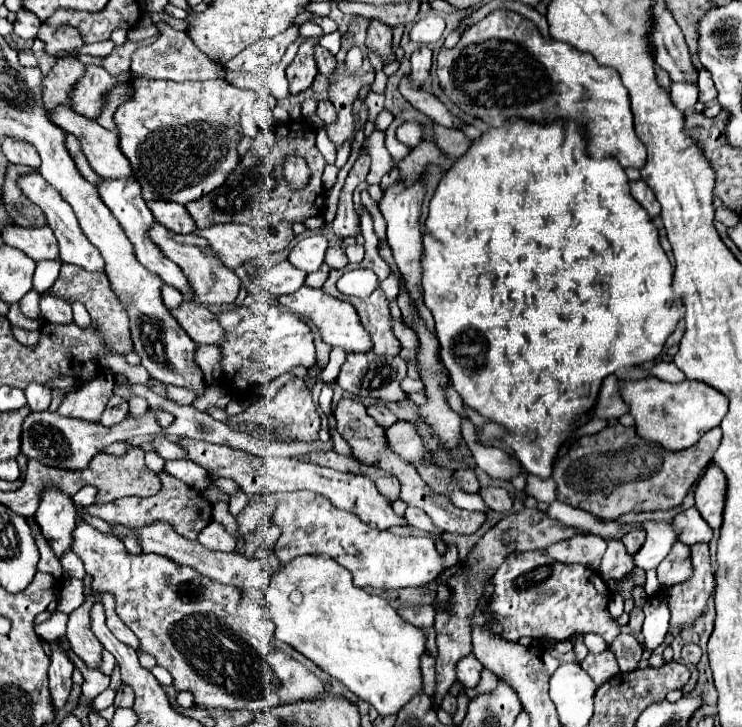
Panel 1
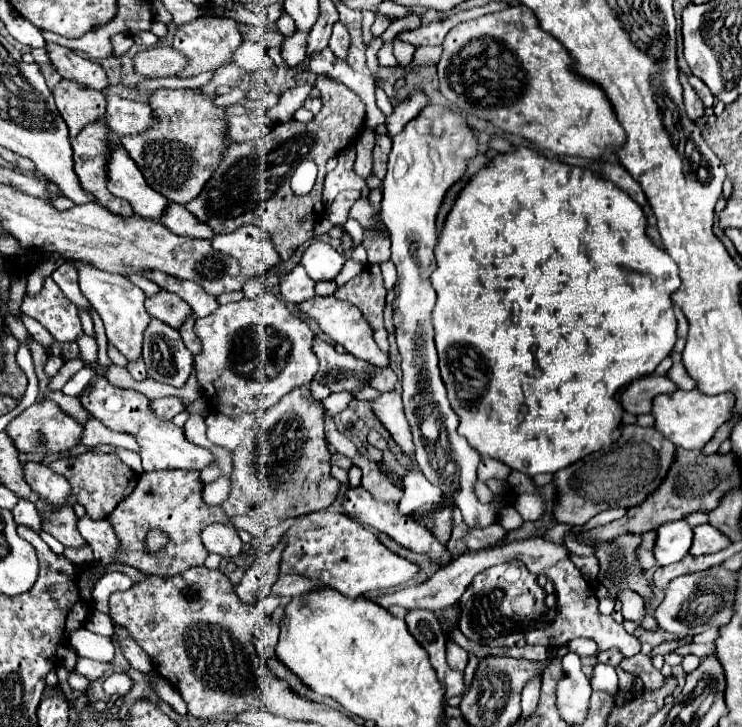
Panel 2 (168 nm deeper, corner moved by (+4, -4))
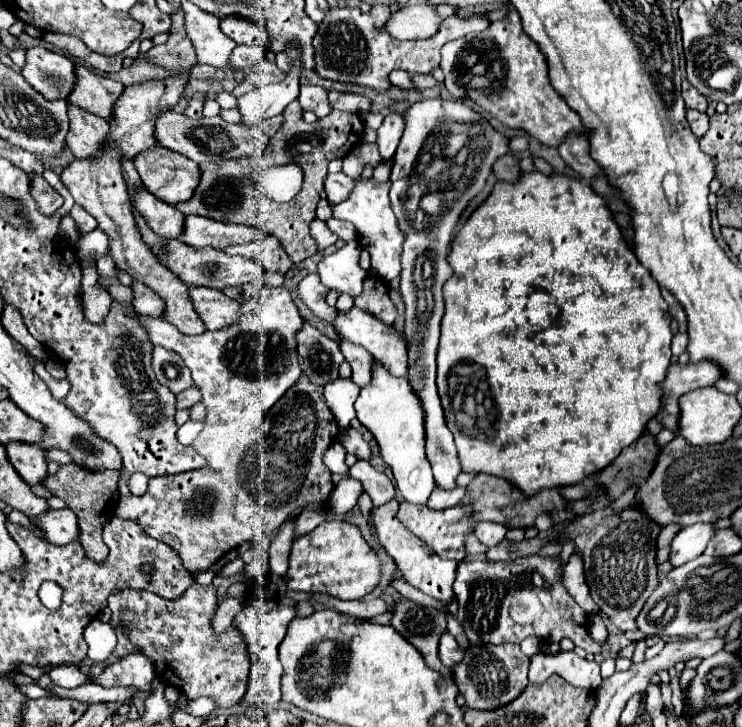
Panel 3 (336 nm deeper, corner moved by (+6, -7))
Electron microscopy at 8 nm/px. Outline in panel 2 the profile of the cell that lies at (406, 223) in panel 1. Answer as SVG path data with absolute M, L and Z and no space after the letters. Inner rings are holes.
M426 105L414 121L410 121L398 137L392 139L392 151L388 159L388 173L384 179L382 219L390 229L392 239L392 261L398 269L398 281L394 285L394 323L396 343L402 355L402 401L410 429L414 433L416 457L422 473L432 485L440 487L442 493L450 495L456 507L462 511L468 527L488 527L498 519L498 511L490 503L480 503L474 495L472 485L476 483L476 469L480 455L458 435L458 417L452 411L446 387L442 385L438 371L438 355L434 345L432 309L436 303L436 291L430 283L430 275L436 269L434 245L438 243L436 215L448 193L448 189L460 181L466 173L468 161L480 153L476 131L468 121L446 105ZM424 421L434 421L438 437L428 437L422 431Z

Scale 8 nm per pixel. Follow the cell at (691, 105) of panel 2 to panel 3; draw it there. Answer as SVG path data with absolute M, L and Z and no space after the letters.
M688 110L688 122L690 122L690 128L692 132L700 138L706 130L708 130L708 114L704 112L696 112L696 110Z

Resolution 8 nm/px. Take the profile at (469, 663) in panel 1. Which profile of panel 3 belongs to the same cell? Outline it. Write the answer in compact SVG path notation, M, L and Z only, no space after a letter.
M446 632L446 634L440 638L440 660L442 660L442 664L448 666L448 668L452 668L452 666L456 666L456 664L462 660L462 656L464 656L464 652L462 652L460 646L456 644L454 636Z

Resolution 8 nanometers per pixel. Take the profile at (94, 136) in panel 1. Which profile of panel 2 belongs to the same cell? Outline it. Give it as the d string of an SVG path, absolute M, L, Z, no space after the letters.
M112 145L108 173L110 173L108 183L110 193L126 199L136 211L136 215L160 221L170 201L146 183L144 175L140 173L140 169L136 167L136 163L130 159L122 145Z

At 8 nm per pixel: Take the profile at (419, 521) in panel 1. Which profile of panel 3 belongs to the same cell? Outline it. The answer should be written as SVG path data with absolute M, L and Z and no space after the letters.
M470 532L470 534L466 534L464 548L466 548L466 552L468 552L468 554L486 553L487 550L487 547L485 547L472 532Z

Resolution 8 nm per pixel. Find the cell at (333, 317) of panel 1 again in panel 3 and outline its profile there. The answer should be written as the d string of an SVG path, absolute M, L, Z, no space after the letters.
M352 306L348 312L336 312L336 318L330 326L338 334L340 340L346 340L346 342L366 348L374 356L374 360L380 360L380 364L384 364L384 368L388 368L388 372L392 372L392 376L406 376L406 366L408 366L406 342L402 336L398 336L394 332L392 326L384 326L372 314L356 308L356 306Z

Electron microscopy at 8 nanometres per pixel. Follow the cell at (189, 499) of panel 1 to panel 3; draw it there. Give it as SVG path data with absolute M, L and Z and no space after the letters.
M206 466L206 468L182 472L182 474L150 478L148 492L144 496L128 494L118 500L116 516L124 518L124 520L136 520L136 524L140 524L140 528L144 528L144 532L148 532L148 536L174 548L188 572L200 574L202 570L208 570L214 562L218 562L226 552L230 552L232 548L238 548L240 544L252 540L252 536L254 536L254 532L250 528L244 532L244 524L234 518L232 498L234 498L232 488L226 482L222 482L220 472Z

